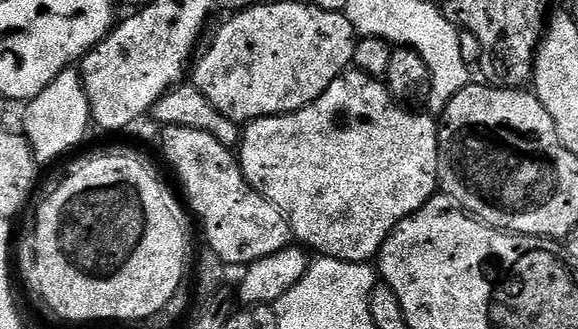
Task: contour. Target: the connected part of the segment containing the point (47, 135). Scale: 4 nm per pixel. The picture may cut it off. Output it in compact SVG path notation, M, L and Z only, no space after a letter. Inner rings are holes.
M80 71L60 72L34 100L28 101L25 108L25 128L23 135L33 148L33 156L39 162L57 160L64 152L69 152L91 128L89 99L81 81Z

